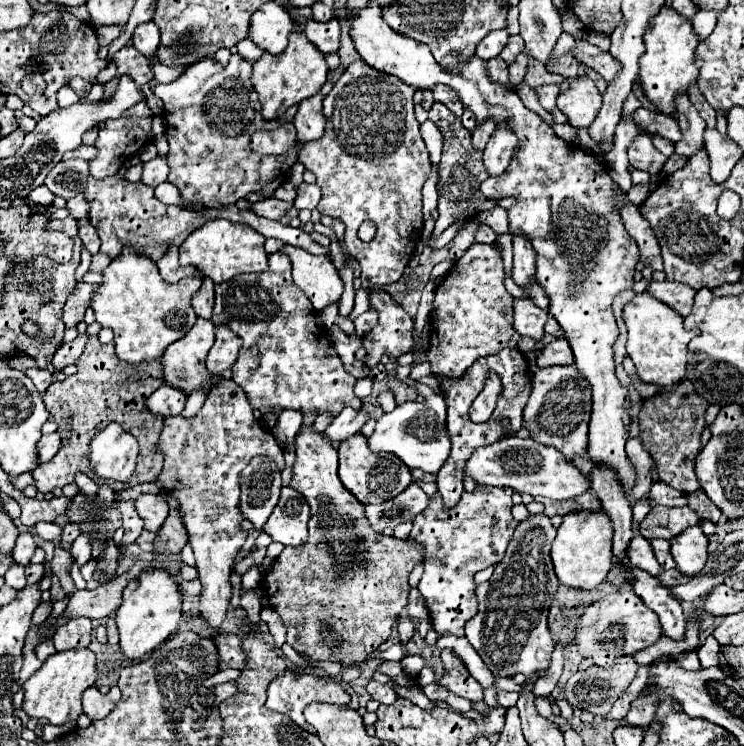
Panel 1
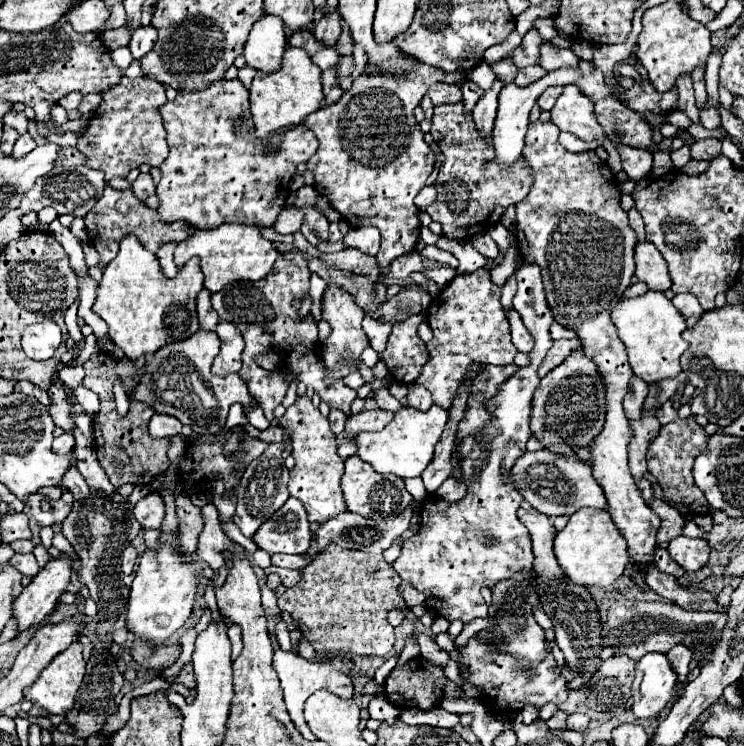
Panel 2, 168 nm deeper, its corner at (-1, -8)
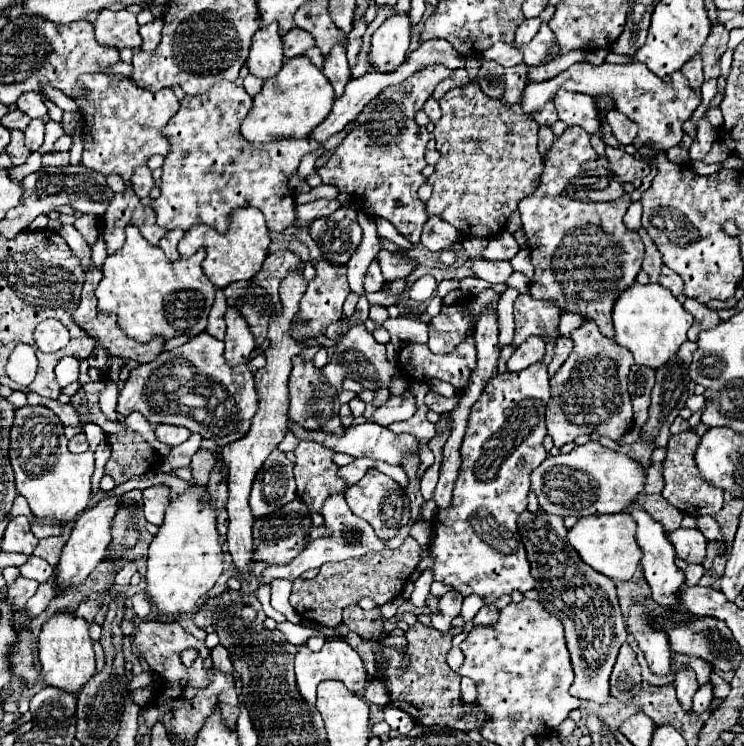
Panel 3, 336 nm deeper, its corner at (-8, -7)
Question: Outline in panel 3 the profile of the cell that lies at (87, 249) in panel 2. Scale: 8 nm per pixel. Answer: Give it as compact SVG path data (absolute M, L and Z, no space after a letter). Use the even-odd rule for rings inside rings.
M82 214L82 216L76 218L74 226L76 226L78 232L86 238L86 242L88 242L90 246L94 246L96 238L98 238L98 234L100 234L98 228L96 228L96 218L94 218L92 214Z

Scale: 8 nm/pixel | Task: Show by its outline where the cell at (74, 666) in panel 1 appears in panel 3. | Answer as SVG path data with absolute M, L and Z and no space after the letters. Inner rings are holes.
M58 612L50 616L38 636L38 652L40 652L40 664L42 664L42 680L48 686L56 686L62 690L76 692L80 690L92 676L96 668L92 638L88 632L88 622L84 618L78 618L70 612Z

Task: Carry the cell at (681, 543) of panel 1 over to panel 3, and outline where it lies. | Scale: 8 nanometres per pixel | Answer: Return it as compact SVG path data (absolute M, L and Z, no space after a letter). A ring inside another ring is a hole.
M678 528L668 534L676 556L686 562L704 562L706 558L706 538L696 528Z

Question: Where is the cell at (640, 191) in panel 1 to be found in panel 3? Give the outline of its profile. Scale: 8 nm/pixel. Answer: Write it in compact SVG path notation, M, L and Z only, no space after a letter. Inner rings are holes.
M642 228L638 234L640 234L640 238L642 238L644 246L646 246L646 256L644 256L642 268L648 272L648 276L650 276L650 282L658 282L660 268L662 268L662 256L660 256L660 252L658 252L656 244L650 240L650 236L646 234L646 230L644 230L644 228Z

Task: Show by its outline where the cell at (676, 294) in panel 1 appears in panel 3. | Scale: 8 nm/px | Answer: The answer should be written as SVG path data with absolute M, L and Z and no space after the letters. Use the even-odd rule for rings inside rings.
M686 298L684 308L694 316L694 324L692 324L690 330L688 330L688 340L694 340L694 342L696 342L696 340L698 340L698 334L700 334L702 330L710 330L710 328L718 326L718 322L720 322L718 312L706 308L704 304L700 304L700 302L694 300L694 298Z

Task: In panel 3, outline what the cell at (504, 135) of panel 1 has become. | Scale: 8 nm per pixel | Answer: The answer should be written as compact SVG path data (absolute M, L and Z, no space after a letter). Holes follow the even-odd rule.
M578 62L552 80L530 82L524 88L520 104L526 110L526 114L532 114L534 110L542 108L544 102L552 100L560 88L566 88L566 86L568 90L584 92L590 96L610 94L616 108L622 114L626 114L632 122L638 124L638 136L634 138L636 148L650 146L654 150L670 150L672 146L678 146L682 140L682 124L692 118L692 114L702 102L702 94L700 92L694 94L694 90L690 90L690 84L686 82L686 76L682 72L674 72L670 82L662 82L662 78L646 70L646 66L642 66L640 62L630 62L630 64L620 64L620 66L618 64L592 66L586 62Z

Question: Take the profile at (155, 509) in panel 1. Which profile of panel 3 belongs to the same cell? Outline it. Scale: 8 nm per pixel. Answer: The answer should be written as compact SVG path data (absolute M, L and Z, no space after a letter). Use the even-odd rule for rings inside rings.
M162 484L150 486L142 494L144 494L144 516L146 516L146 520L154 526L160 526L164 520L166 506L170 502L168 486L162 486Z

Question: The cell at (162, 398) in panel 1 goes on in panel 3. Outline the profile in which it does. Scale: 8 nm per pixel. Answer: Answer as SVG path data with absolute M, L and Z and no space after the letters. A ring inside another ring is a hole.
M160 424L156 426L156 438L162 444L168 444L170 448L186 442L190 438L190 430L182 428L182 426L170 426L170 424Z

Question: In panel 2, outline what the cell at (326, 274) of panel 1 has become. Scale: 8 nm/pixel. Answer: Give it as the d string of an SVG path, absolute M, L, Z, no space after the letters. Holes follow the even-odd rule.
M329 281L327 289L323 293L323 299L321 299L321 317L333 329L331 335L323 343L323 361L325 361L327 369L331 371L331 375L327 377L327 381L331 383L331 379L345 377L351 371L355 371L357 369L355 365L361 359L361 351L369 345L369 339L361 329L361 321L365 317L365 311L355 303L355 297L349 291L339 287L335 281Z

